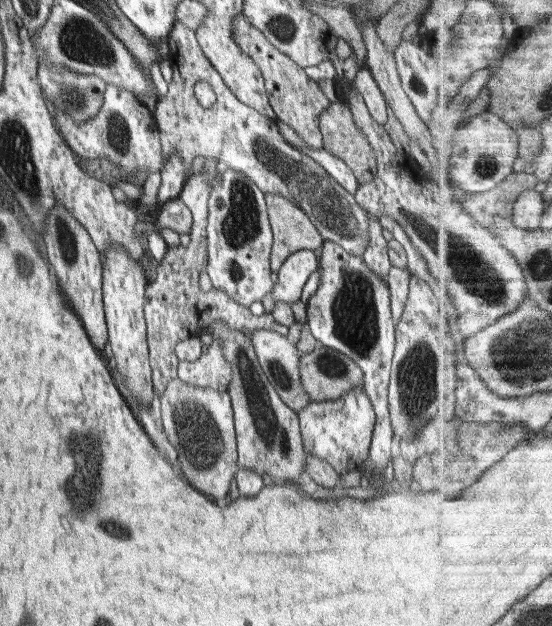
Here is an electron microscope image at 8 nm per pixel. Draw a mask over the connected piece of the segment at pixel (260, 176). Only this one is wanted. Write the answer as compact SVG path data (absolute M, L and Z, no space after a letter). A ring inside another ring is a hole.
M176 21L167 41L171 52L172 80L167 94L157 101L154 114L162 144L161 170L175 155L185 166L183 176L187 178L192 174L192 160L196 156L215 158L220 165L249 177L263 194L275 193L293 200L305 211L324 242L335 242L349 254L362 256L369 240L368 216L354 195L348 193L310 156L287 144L279 133L276 119L260 114L234 96L207 60L194 30ZM199 80L209 82L217 96L217 102L211 108L205 109L195 97L193 86Z

